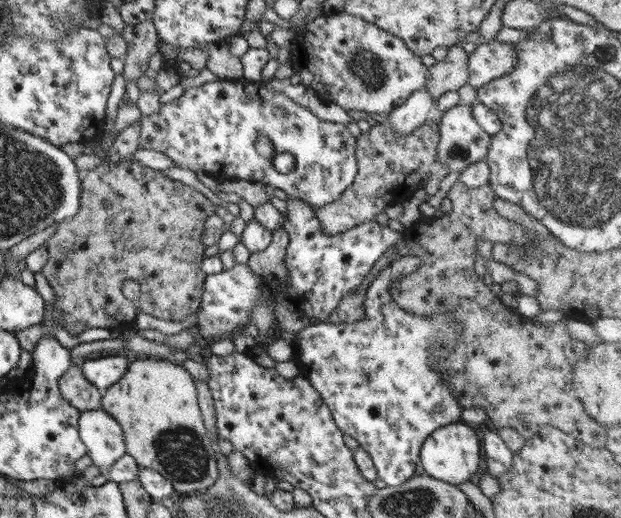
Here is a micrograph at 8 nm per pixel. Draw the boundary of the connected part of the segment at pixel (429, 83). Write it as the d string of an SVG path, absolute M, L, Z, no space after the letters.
M450 46L447 55L440 62L428 67L429 76L420 89L425 89L435 102L445 91L456 91L467 83L467 57L461 46Z

